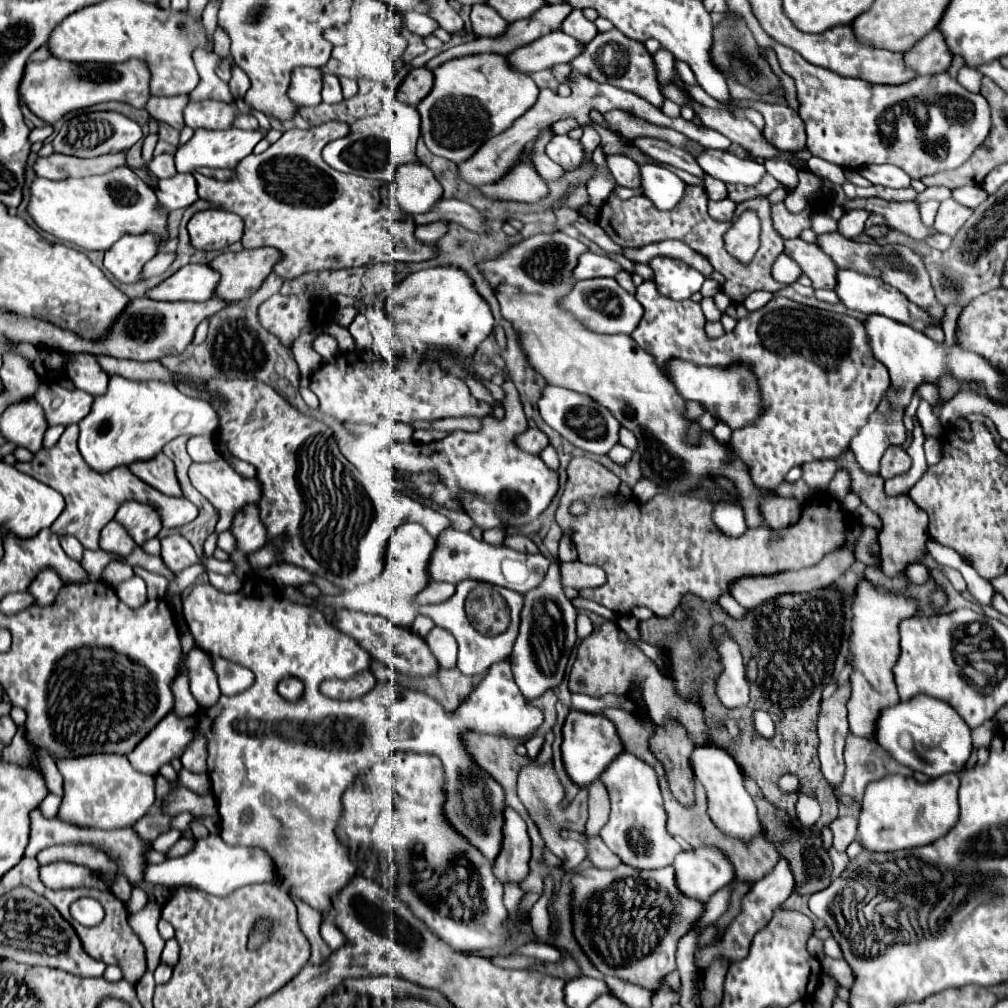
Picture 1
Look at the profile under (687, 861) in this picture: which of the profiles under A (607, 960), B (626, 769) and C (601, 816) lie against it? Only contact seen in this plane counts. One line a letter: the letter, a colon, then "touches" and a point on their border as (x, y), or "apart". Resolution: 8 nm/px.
A: touches (679, 889)
B: touches (676, 857)
C: apart

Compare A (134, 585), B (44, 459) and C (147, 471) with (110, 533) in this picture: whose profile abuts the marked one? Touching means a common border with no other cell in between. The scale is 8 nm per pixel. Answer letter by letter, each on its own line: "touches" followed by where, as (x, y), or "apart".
A: apart
B: touches (101, 530)
C: apart

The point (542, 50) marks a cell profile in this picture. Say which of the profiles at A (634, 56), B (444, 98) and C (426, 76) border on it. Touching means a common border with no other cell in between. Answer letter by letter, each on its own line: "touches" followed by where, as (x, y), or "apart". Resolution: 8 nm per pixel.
A: touches (578, 55)
B: touches (515, 69)
C: apart

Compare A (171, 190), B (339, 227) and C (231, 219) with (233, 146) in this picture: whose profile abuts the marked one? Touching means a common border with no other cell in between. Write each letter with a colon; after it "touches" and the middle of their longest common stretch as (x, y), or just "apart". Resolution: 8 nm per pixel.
A: touches (184, 172)
B: touches (242, 159)
C: apart

